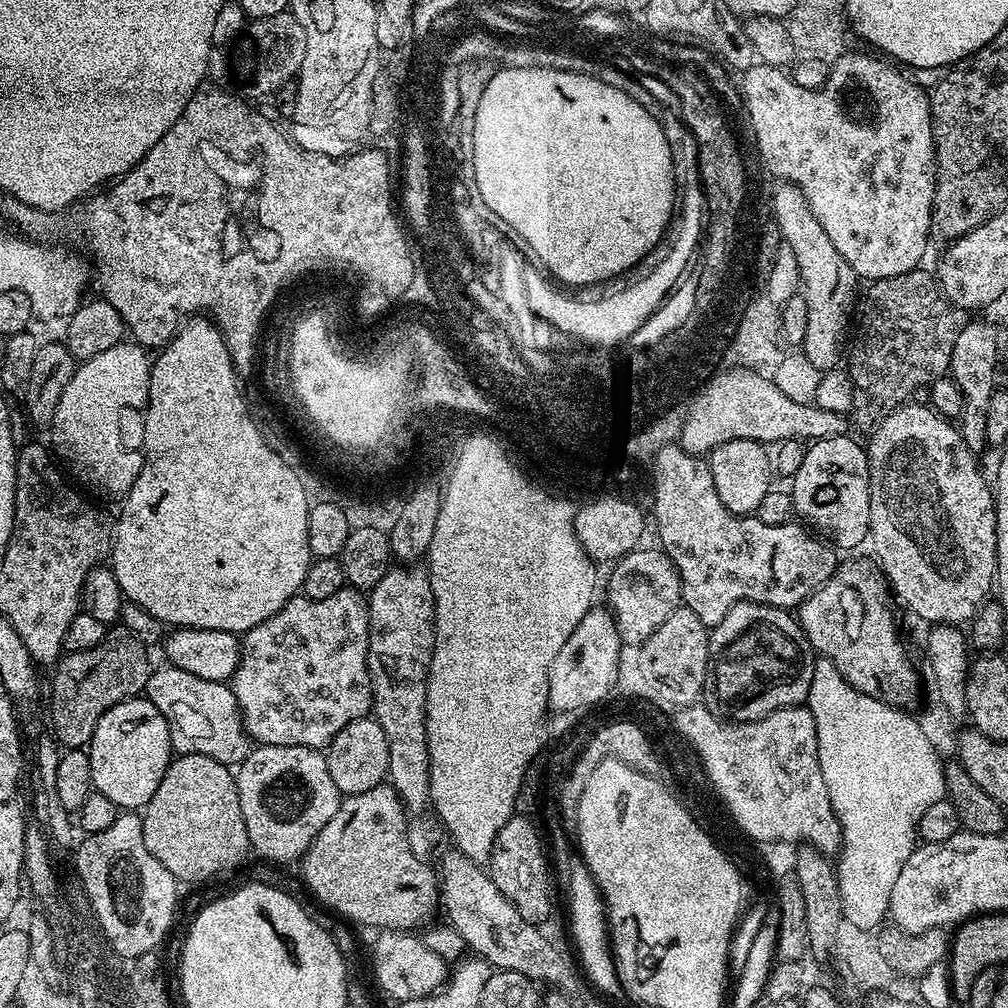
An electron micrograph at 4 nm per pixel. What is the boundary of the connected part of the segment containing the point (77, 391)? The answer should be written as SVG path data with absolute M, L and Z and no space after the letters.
M121 342L110 346L110 350L102 350L102 354L94 354L94 358L77 363L76 373L70 378L66 390L62 390L62 398L58 398L58 410L54 410L50 425L51 447L62 464L64 459L63 467L69 473L72 471L80 483L100 494L117 498L126 496L142 470L143 455L139 451L131 452L120 437L120 415L124 408L140 410L147 405L151 373L149 353L135 342Z

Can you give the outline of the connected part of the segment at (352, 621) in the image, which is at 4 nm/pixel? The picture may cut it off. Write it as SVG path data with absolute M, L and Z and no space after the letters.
M346 586L330 598L312 600L303 594L292 596L290 602L286 602L286 606L278 610L278 614L266 618L266 622L258 622L258 626L249 628L243 633L240 640L240 661L236 673L232 675L230 687L240 707L240 715L244 718L244 729L257 745L306 746L323 749L335 738L338 730L342 730L342 726L355 720L363 720L372 711L372 679L368 677L368 601L365 593Z

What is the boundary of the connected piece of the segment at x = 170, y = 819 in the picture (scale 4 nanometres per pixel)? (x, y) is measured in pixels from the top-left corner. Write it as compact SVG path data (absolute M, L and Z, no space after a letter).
M202 754L177 755L164 771L162 782L158 782L158 790L154 790L154 798L150 798L150 802L142 809L142 815L144 818L142 838L146 842L146 850L150 850L150 854L154 854L154 858L158 858L158 862L162 862L162 866L166 866L166 870L170 870L172 877L181 885L200 884L203 880L212 880L219 872L228 872L231 868L238 867L243 862L244 855L249 855L250 845L246 834L246 822L242 818L242 806L238 802L238 790L233 769L209 756Z

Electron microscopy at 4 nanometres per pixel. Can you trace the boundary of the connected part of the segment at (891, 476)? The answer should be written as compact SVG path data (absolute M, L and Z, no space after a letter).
M905 402L896 408L891 414L886 417L884 421L877 428L872 429L870 435L866 440L866 451L868 453L868 485L870 486L870 526L868 531L870 533L870 545L876 551L876 556L874 555L875 563L878 565L881 572L884 573L884 579L888 581L891 591L894 593L895 599L900 600L917 616L920 620L929 620L929 625L955 625L964 626L967 625L972 619L978 614L978 610L983 606L983 604L989 603L991 594L994 592L994 585L996 583L996 498L994 495L993 485L990 483L986 477L980 473L980 468L976 465L976 460L978 460L977 453L972 452L966 446L966 442L960 436L960 429L951 419L939 416L936 412L933 412L931 407L925 406L923 403L916 404L917 402Z

